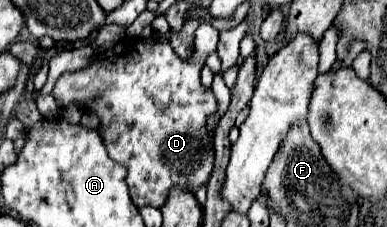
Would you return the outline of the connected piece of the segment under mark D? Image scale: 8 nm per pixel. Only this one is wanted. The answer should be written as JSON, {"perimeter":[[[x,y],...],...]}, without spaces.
{"perimeter":[[[200,23],[194,33],[195,53],[191,55],[191,59],[179,59],[169,41],[161,35],[151,37],[125,35],[113,49],[101,53],[101,59],[91,61],[89,67],[63,73],[53,87],[53,97],[57,103],[61,103],[59,107],[67,107],[75,101],[79,103],[97,101],[97,105],[85,107],[99,115],[101,123],[97,131],[107,147],[109,157],[127,169],[129,195],[137,207],[151,205],[159,209],[163,207],[171,187],[195,193],[211,177],[215,159],[211,147],[213,131],[207,129],[207,119],[217,115],[217,99],[213,91],[205,91],[199,73],[205,65],[205,57],[216,50],[217,39],[219,39],[217,29],[213,29],[209,23]]]}

